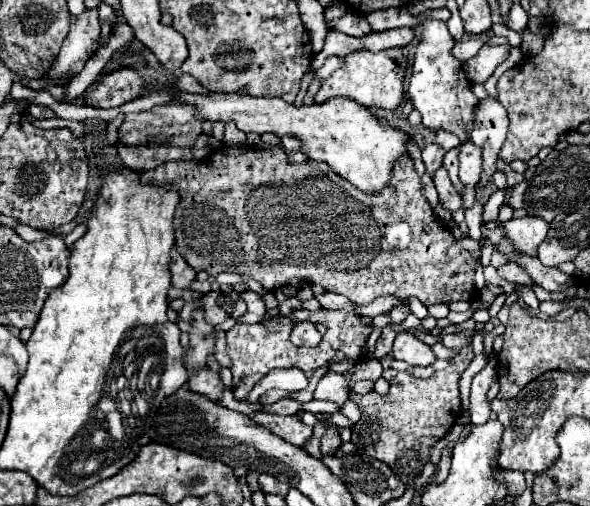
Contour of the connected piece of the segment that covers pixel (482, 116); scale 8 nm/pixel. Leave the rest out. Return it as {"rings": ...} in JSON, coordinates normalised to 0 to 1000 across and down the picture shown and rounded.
{"rings":[[[827,188],[807,208],[803,227],[807,235],[803,255],[797,263],[797,279],[807,291],[817,291],[820,302],[820,338],[814,354],[814,370],[820,370],[834,354],[834,342],[841,338],[844,298],[861,263],[861,223],[844,196]]]}

